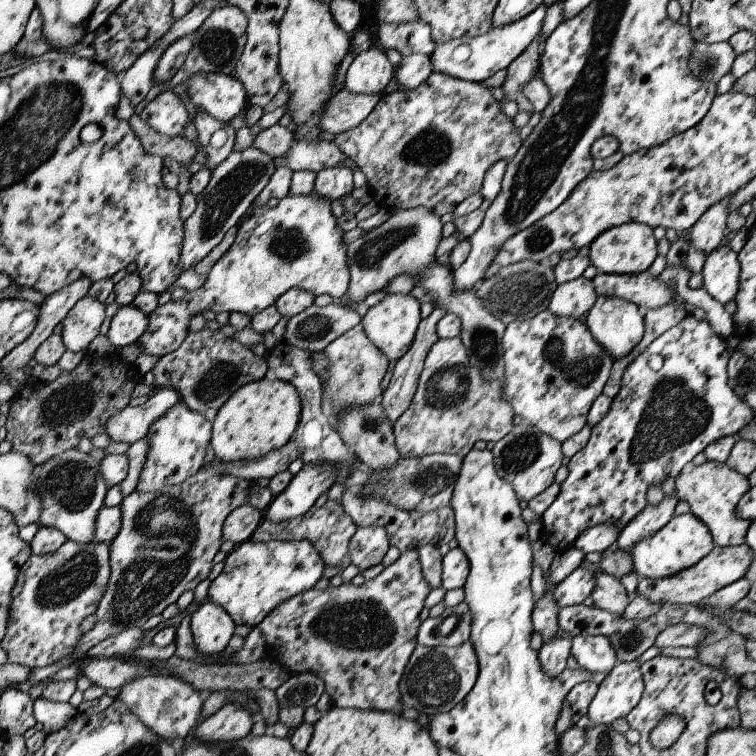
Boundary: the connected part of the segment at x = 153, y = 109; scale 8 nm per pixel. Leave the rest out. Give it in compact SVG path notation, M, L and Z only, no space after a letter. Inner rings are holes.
M171 90L150 100L139 115L148 126L168 136L183 136L182 131L188 123L188 111L184 102Z

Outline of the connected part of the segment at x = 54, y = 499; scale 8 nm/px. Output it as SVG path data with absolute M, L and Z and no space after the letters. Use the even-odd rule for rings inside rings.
M77 449L66 451L44 464L36 465L33 468L33 494L41 502L39 526L61 529L67 541L94 541L97 516L104 508L104 498L110 488L100 468L100 461Z

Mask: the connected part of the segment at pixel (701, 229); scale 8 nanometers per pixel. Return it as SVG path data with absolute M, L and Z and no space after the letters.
M726 197L714 206L708 208L704 214L688 230L689 244L702 250L705 256L715 251L728 234L726 219L730 214L728 205L731 197Z

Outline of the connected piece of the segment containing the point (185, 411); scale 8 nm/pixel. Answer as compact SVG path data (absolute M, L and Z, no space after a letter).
M182 400L171 406L149 426L144 438L149 442L149 448L135 490L139 493L162 491L166 487L182 484L186 479L198 474L198 471L203 468L206 450L211 446L212 427L212 422L208 421L203 414L190 410Z

